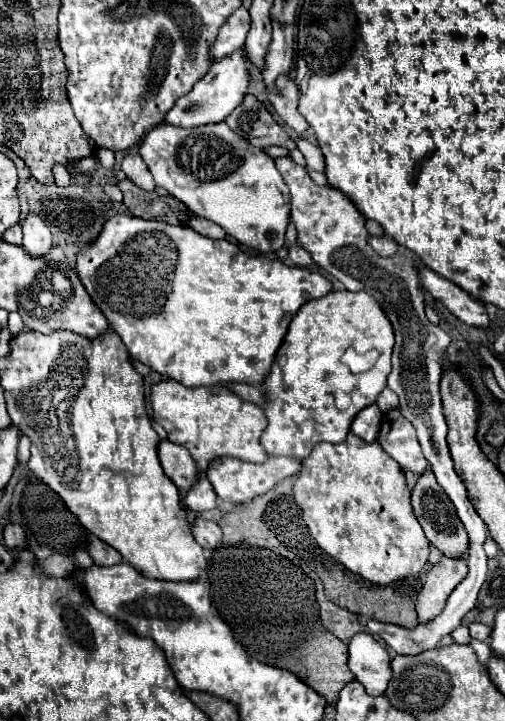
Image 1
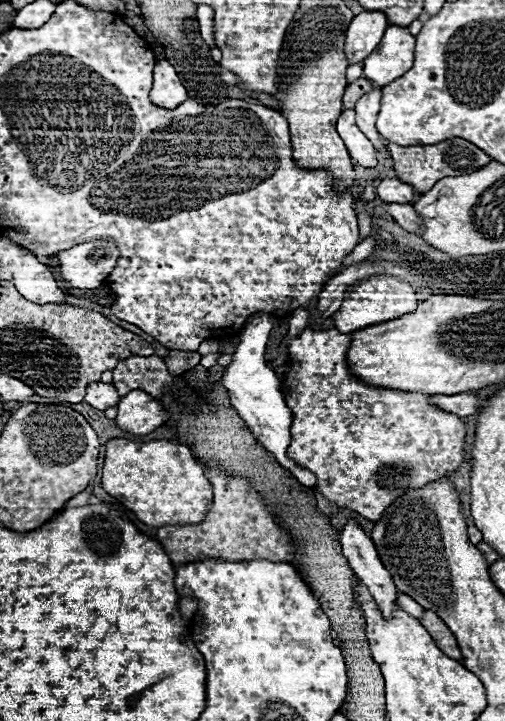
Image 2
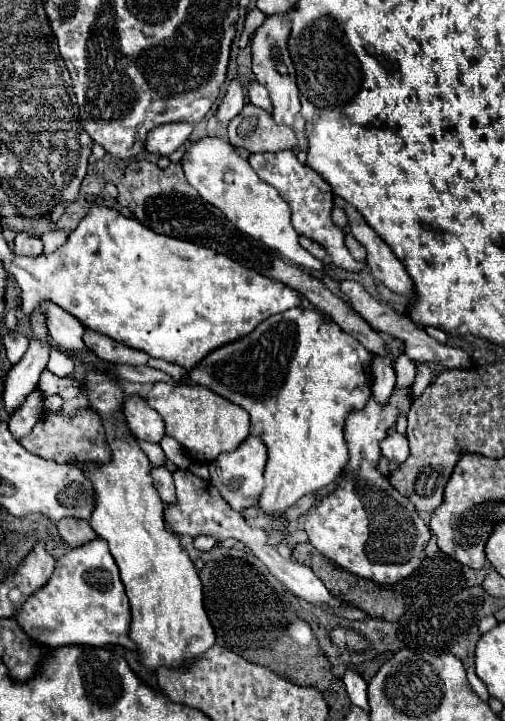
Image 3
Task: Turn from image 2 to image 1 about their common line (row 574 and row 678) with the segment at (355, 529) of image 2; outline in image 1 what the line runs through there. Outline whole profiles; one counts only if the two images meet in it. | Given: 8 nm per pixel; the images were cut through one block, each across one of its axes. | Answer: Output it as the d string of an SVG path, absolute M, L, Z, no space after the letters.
M358 632L352 636L348 668L370 696L380 696L392 678L392 656L372 634Z

